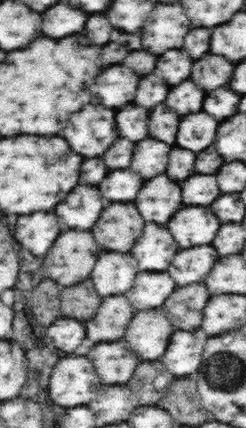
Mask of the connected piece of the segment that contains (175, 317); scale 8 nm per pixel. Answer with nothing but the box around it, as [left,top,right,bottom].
[162,284,210,332]

